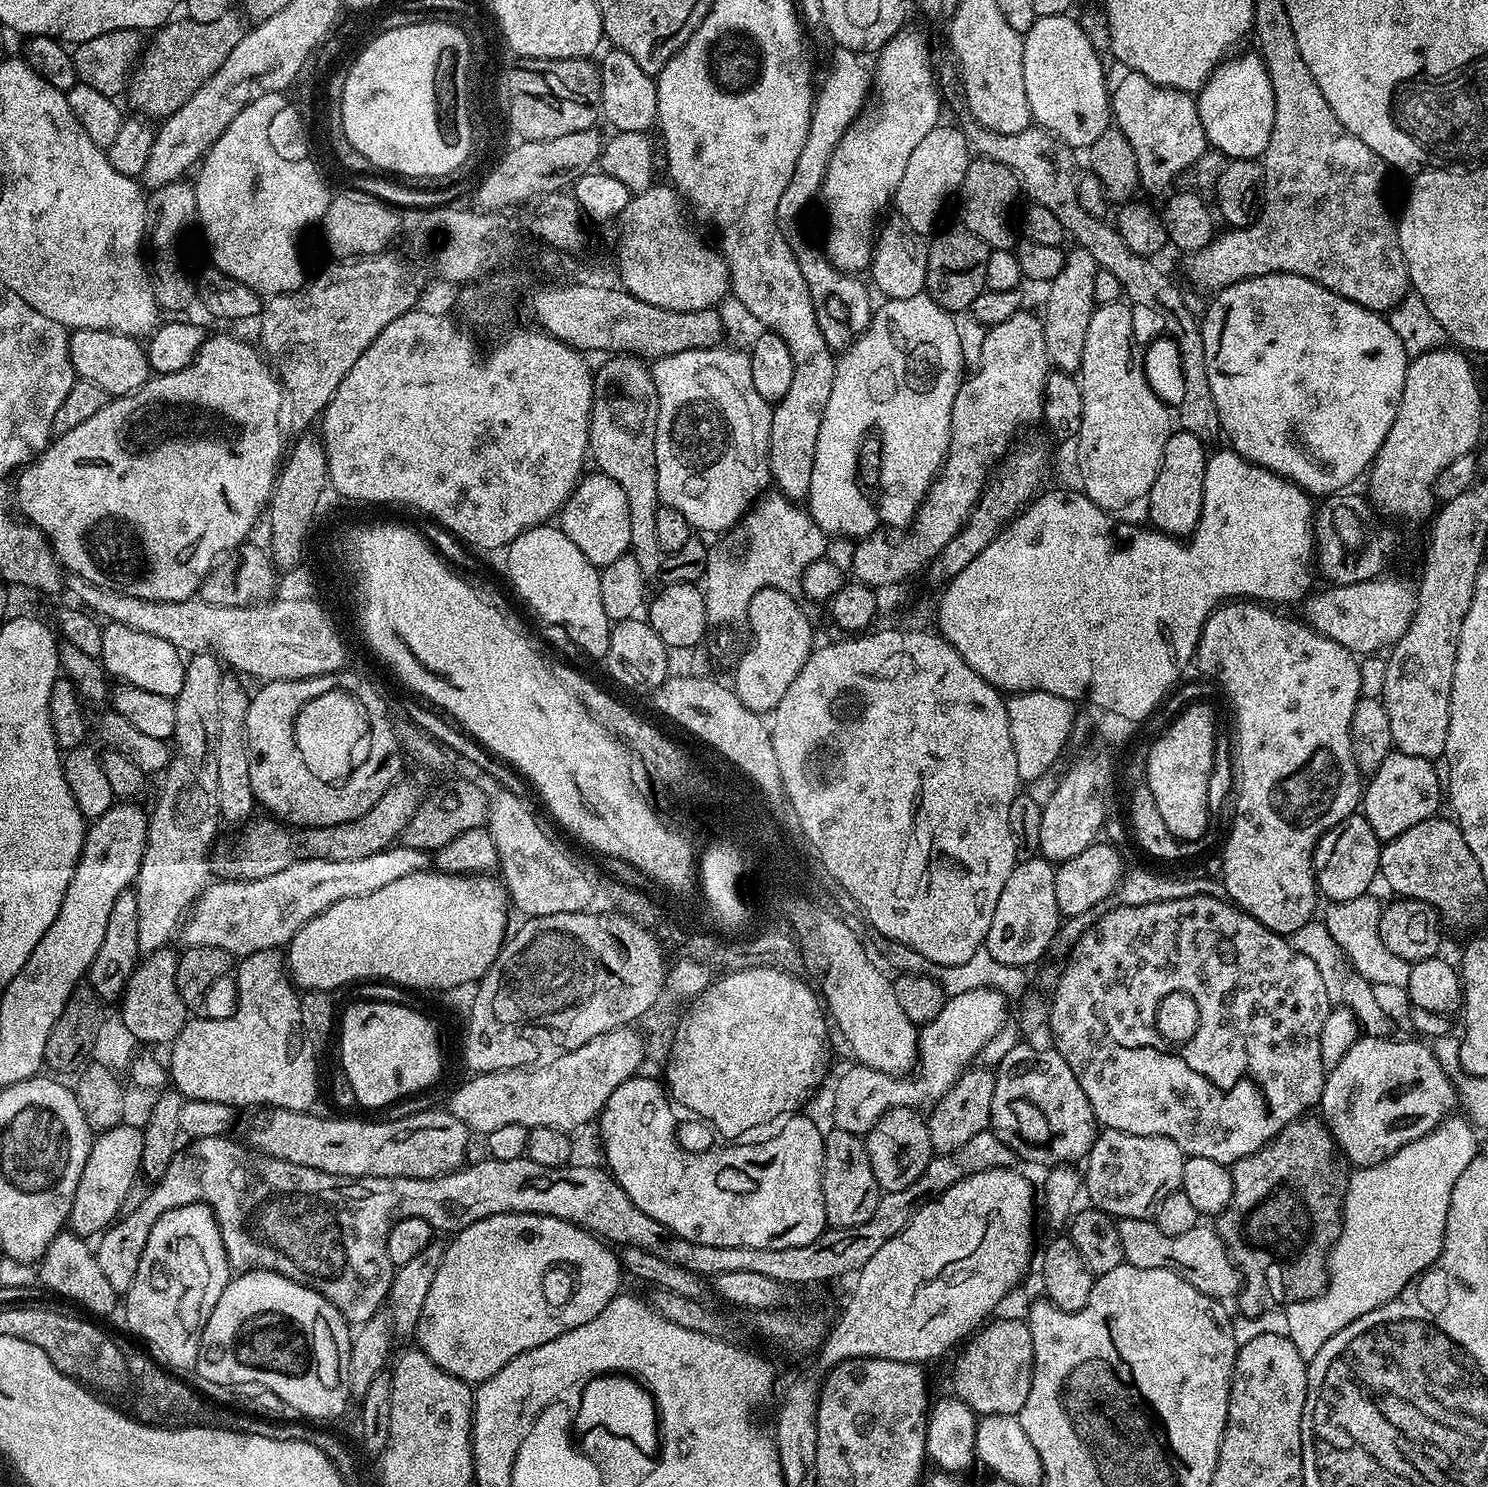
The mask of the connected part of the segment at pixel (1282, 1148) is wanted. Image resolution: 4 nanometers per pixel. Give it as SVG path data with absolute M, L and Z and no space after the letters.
M1301 1118L1286 1125L1274 1139L1230 1168L1232 1193L1226 1208L1215 1217L1214 1227L1240 1272L1239 1311L1245 1316L1260 1316L1281 1306L1314 1298L1328 1284L1328 1254L1340 1236L1350 1165L1323 1119L1308 1119L1312 1118Z

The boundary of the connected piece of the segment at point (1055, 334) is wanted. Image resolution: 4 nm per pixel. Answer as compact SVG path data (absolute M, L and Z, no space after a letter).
M1079 246L1073 247L1073 252L1070 251L1064 257L1064 265L1060 267L1060 273L1058 274L1058 278L1054 278L1047 285L1048 288L1048 301L1044 304L1044 312L1042 311L1042 319L1044 321L1044 333L1046 334L1046 350L1048 351L1048 358L1053 369L1062 371L1062 372L1070 372L1073 374L1079 373L1080 363L1082 362L1082 350L1086 350L1086 330L1090 326L1090 318L1096 313L1097 310L1097 302L1094 298L1094 278L1096 277L1098 271L1098 265L1094 262L1094 254L1090 254L1090 250L1086 250L1085 248L1081 248Z

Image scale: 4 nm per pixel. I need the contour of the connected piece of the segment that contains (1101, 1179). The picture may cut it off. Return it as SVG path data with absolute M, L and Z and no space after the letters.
M1104 1128L1092 1143L1086 1157L1088 1169L1083 1169L1082 1184L1086 1189L1086 1196L1090 1199L1091 1207L1101 1208L1110 1217L1125 1220L1151 1217L1156 1208L1172 1192L1180 1188L1182 1182L1182 1166L1186 1157L1184 1151L1174 1143L1169 1136L1147 1136L1146 1134L1126 1134L1122 1130Z

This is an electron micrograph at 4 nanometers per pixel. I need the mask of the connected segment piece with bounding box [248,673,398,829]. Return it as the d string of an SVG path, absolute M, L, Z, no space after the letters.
M337 673L325 676L298 678L297 680L278 680L264 682L250 696L248 714L248 750L252 754L250 766L250 786L257 805L269 808L277 821L288 826L301 828L321 828L338 826L342 822L354 822L382 798L384 792L376 792L380 780L396 783L397 776L384 776L384 768L376 772L376 747L370 746L370 758L359 764L348 779L328 784L319 780L302 762L302 754L296 745L296 719L300 708L306 702L326 694L331 688L341 687L342 680Z

